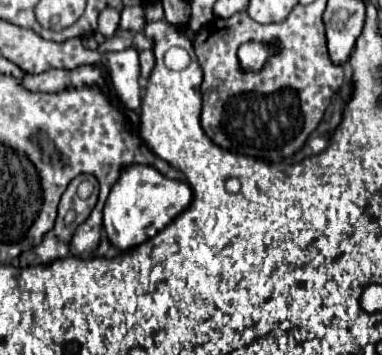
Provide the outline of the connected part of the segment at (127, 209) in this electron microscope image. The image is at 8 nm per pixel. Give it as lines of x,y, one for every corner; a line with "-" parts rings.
147,165
127,167
111,187
103,209
103,227
111,245
119,251
139,247
139,243
155,237
167,223
171,223
181,211
185,211
191,203
191,197
191,187
183,181
171,181
157,169

